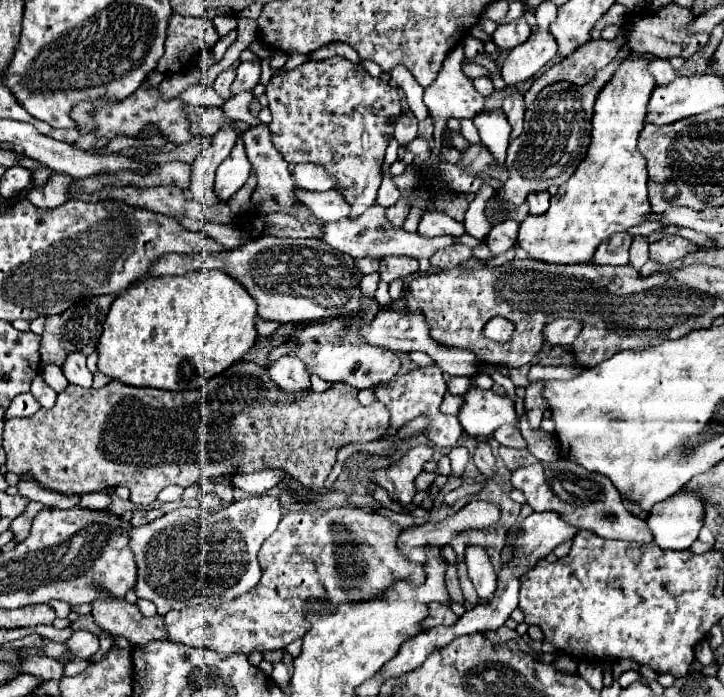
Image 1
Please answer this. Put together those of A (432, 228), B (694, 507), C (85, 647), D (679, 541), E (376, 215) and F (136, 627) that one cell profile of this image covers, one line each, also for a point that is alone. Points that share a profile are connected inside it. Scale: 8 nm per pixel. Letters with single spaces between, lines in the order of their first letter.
A
B D
C
E
F

